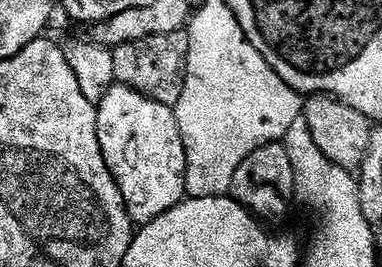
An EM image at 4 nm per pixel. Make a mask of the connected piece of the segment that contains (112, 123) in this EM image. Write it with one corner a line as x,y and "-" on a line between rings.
117,83
110,91
106,91
106,95
98,103
96,118
98,141
102,147
104,162
110,175
114,175
116,186
133,223
140,227
146,226
158,219
158,215
170,211
185,200
184,173
188,169
188,160
173,106
158,103
130,87

